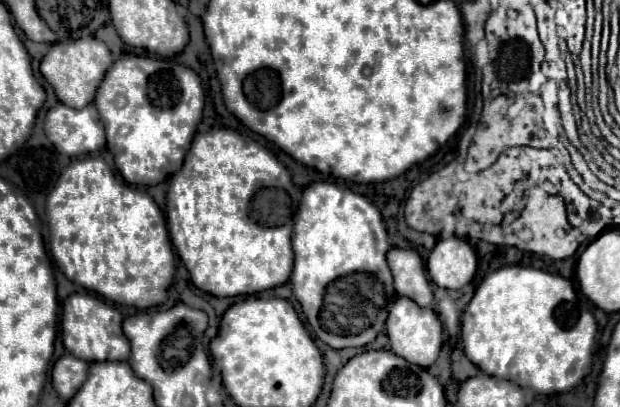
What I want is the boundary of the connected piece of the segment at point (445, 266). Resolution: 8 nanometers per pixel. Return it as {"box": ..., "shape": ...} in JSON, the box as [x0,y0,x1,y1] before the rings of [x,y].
{"box":[427,237,477,289],"shape":[[[459,237],[439,239],[427,259],[431,279],[445,289],[465,287],[477,269],[475,249]]]}

